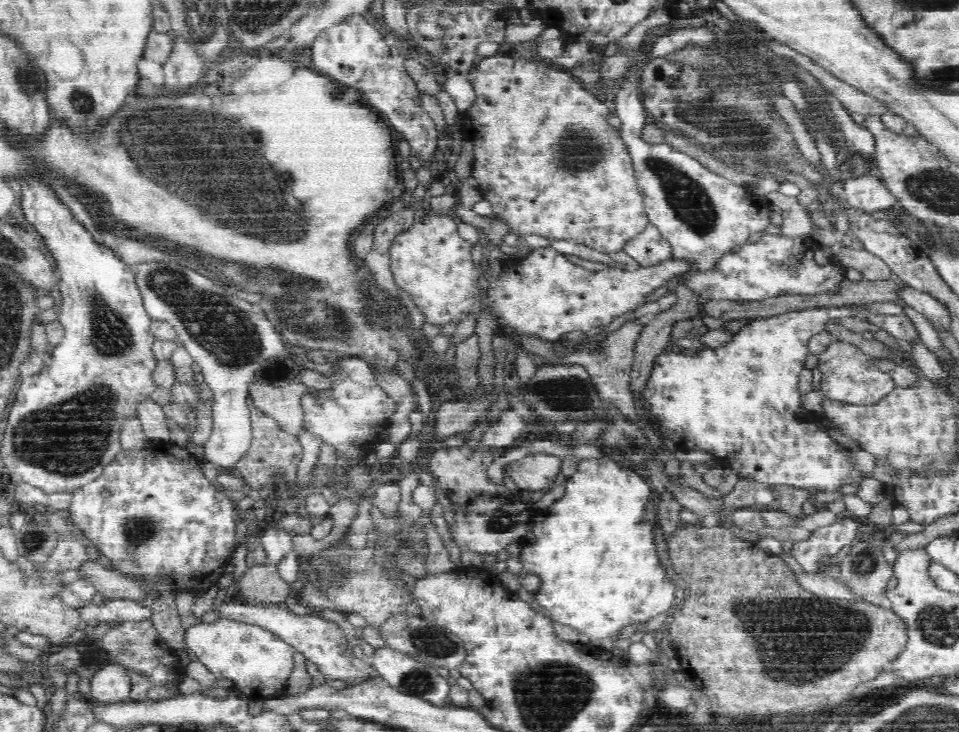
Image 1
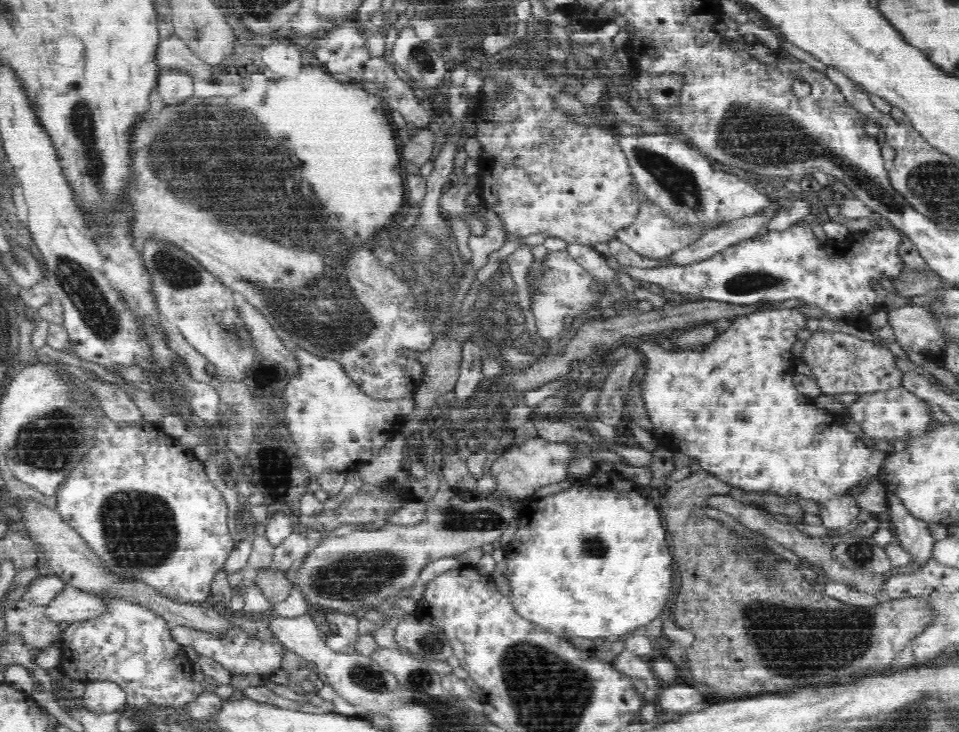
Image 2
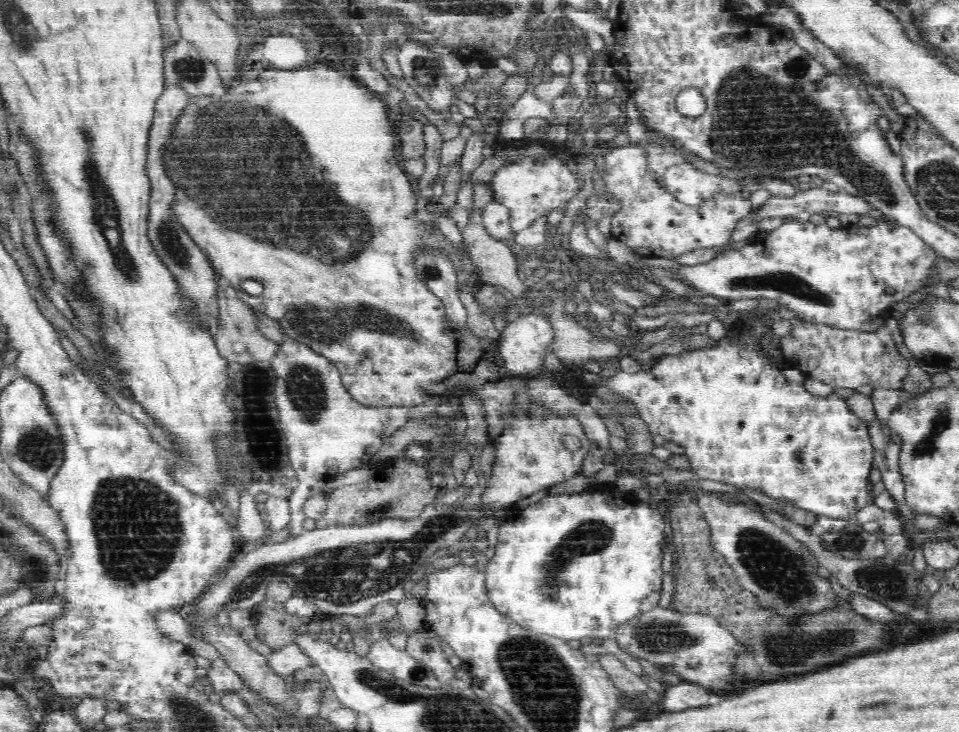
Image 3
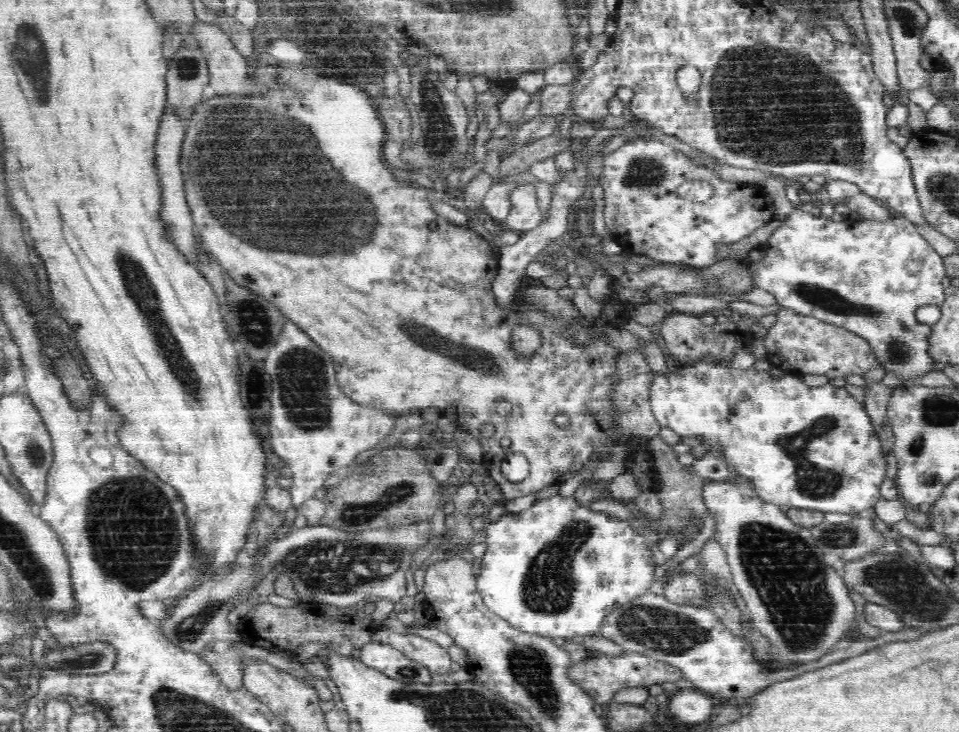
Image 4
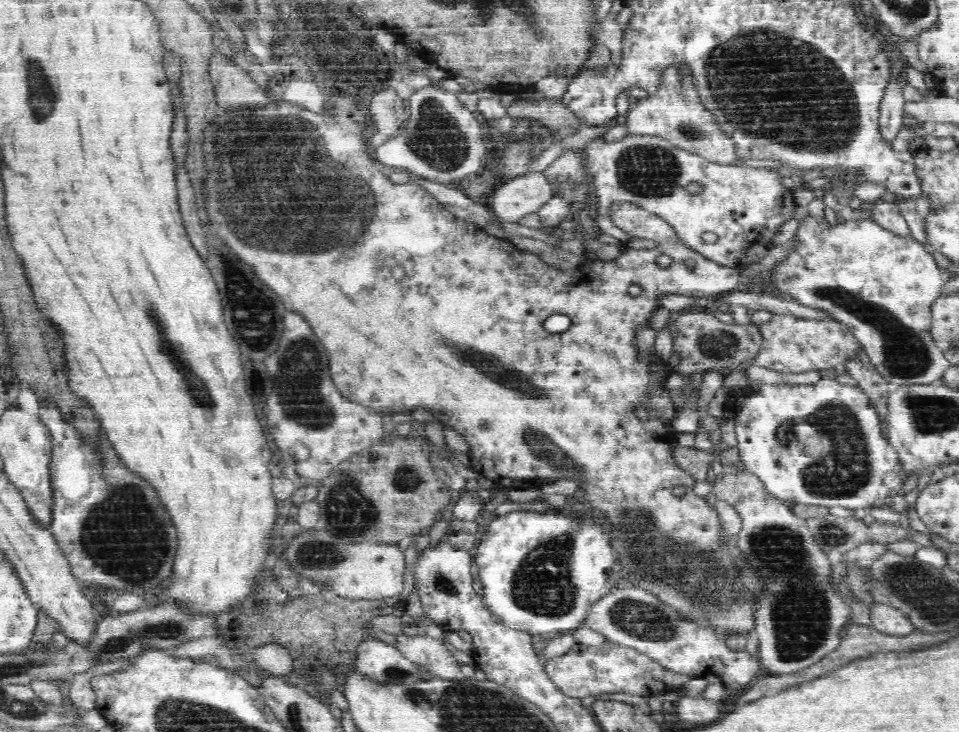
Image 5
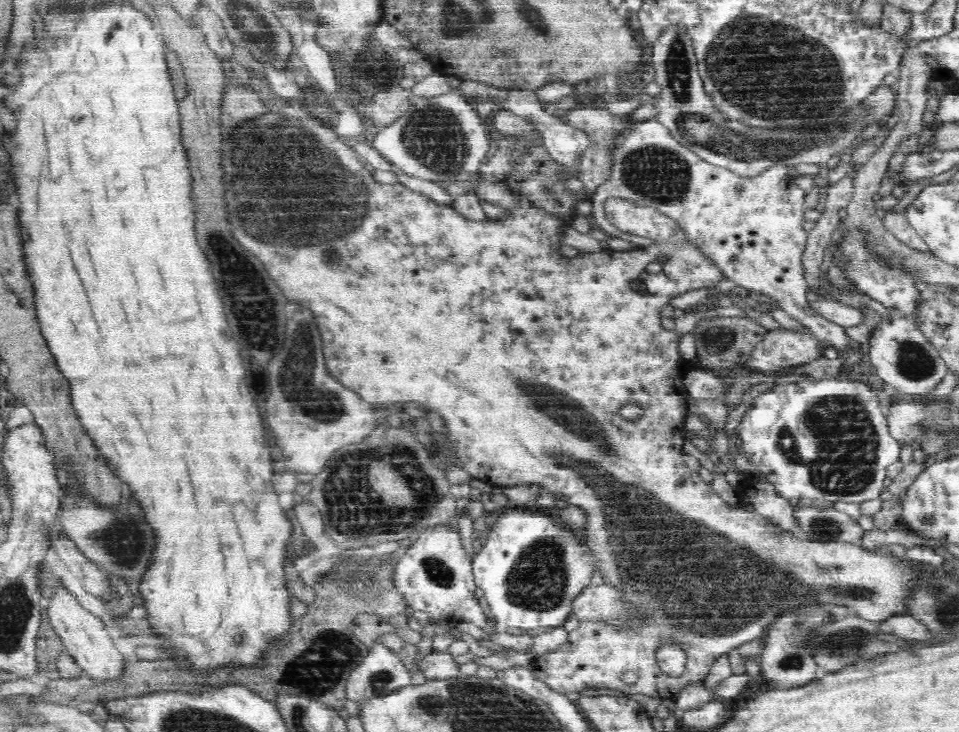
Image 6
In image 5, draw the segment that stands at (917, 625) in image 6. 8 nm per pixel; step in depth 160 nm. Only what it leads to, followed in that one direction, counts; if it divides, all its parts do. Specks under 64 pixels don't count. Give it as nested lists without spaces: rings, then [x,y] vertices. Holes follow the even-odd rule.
[[[878,603],[870,610],[871,626],[878,632],[894,636],[906,636],[915,628],[902,610],[890,605]]]

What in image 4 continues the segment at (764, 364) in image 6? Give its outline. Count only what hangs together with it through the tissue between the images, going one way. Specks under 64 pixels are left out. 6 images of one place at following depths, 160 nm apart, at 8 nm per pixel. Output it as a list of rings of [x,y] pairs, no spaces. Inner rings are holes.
[[[780,308],[776,316],[778,320],[764,336],[766,358],[786,375],[810,374],[824,375],[828,379],[844,379],[850,375],[864,376],[868,370],[878,368],[878,359],[871,352],[870,345],[858,334],[812,316],[796,313],[790,308]]]

